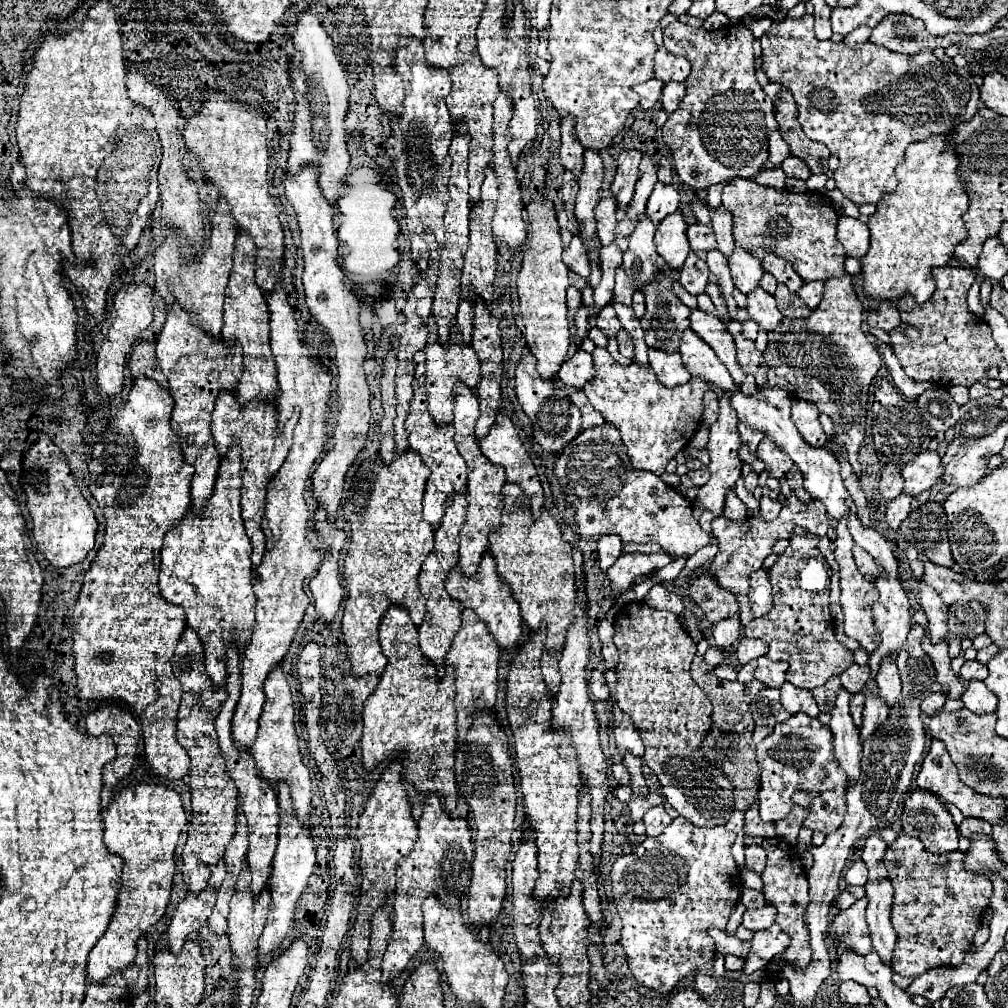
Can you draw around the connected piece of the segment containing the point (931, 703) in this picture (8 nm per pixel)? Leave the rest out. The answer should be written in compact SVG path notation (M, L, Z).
M931 693L929 697L925 697L921 701L921 711L925 711L927 715L933 715L933 713L937 713L943 707L945 701L947 701L947 697L943 693Z

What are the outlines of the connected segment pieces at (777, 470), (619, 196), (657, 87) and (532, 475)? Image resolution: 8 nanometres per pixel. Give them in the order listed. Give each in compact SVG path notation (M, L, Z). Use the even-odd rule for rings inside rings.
M763 439L759 443L757 457L765 463L765 471L769 473L769 477L775 477L777 481L785 479L787 471L793 467L793 461L771 439Z
M635 149L623 151L619 155L617 173L611 183L611 195L613 199L617 199L619 209L625 209L633 197L633 189L639 177L639 163L641 163L641 153Z
M649 79L649 81L641 83L641 85L637 85L635 91L641 97L641 103L639 105L643 109L651 109L661 99L661 89L663 89L663 83L657 81L657 79Z
M499 413L495 423L493 423L493 427L491 427L491 431L489 431L489 435L479 441L479 447L481 447L481 451L485 453L485 457L491 463L497 463L497 465L501 465L505 469L509 483L515 483L515 485L519 485L525 491L525 495L531 499L533 517L539 517L539 513L543 511L543 489L541 489L541 483L537 479L537 469L535 469L531 457L527 455L525 447L521 445L521 439L519 439L517 429L511 423L511 419L507 415Z

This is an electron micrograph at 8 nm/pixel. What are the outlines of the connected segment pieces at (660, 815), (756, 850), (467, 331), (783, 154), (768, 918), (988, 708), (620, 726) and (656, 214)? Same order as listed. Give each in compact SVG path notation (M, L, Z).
M657 805L657 807L651 807L645 817L643 817L643 823L647 827L647 835L659 835L663 833L663 829L671 823L671 817L667 815L667 811L663 809L663 805Z
M761 845L745 847L745 867L755 873L761 873L765 869L765 851Z
M461 301L459 305L459 311L457 311L457 325L459 325L459 331L463 335L463 339L471 339L471 331L473 331L473 301Z
M773 131L773 135L769 137L769 161L777 167L787 157L789 157L789 145L787 145L787 141L781 137L779 131Z
M761 907L761 909L747 909L743 915L743 927L751 931L761 931L767 929L775 923L777 911L773 907Z
M977 679L967 683L967 689L965 689L961 701L969 711L973 711L977 715L993 713L997 709L997 695L993 691L989 691L983 681L977 681Z
M627 715L615 723L613 737L615 737L615 747L621 755L631 753L635 757L643 757L643 743L639 739L639 731L631 725L631 719Z
M655 183L655 189L647 201L647 217L653 221L653 225L659 225L667 215L675 213L679 209L679 193L673 185Z

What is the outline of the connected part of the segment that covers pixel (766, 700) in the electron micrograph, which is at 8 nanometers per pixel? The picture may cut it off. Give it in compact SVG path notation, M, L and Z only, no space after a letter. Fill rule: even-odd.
M765 687L763 691L757 693L757 697L751 703L751 713L753 713L755 725L775 727L777 723L791 717L789 711L783 709L779 695L781 695L779 689L769 689L769 687Z

